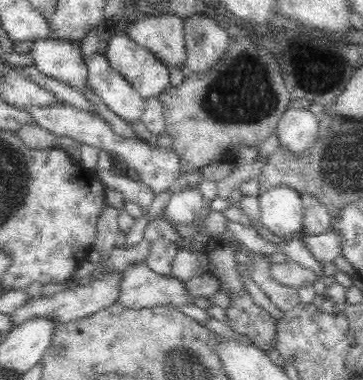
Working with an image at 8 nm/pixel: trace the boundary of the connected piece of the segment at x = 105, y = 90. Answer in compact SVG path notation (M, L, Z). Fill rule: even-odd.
M96 53L87 61L89 85L114 115L126 124L142 121L146 100L130 88L130 84L110 68L102 53Z

